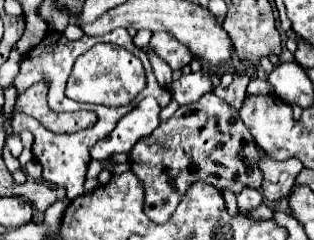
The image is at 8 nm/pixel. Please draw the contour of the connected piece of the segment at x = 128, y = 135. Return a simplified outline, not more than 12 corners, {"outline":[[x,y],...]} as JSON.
{"outline":[[144,98],[90,150],[92,160],[130,152],[160,124],[160,106]]}

